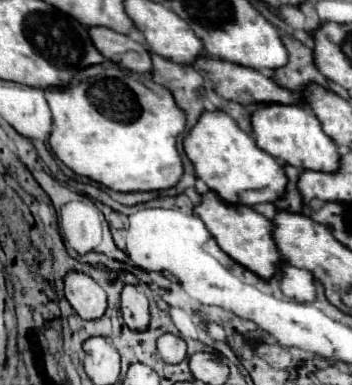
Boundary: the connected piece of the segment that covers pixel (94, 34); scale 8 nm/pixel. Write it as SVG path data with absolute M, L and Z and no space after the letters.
M93 27L93 29L89 29L89 35L91 35L95 47L101 51L101 55L111 59L119 67L135 71L135 73L153 71L153 61L151 61L149 49L145 45L133 41L129 35L115 33L107 27Z

